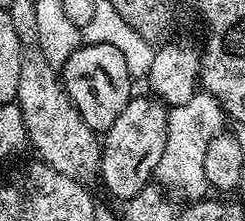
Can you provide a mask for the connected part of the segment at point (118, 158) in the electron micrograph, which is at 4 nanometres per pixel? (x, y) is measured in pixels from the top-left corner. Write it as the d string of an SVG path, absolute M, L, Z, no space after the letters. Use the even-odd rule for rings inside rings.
M137 94L128 102L126 109L122 109L114 125L103 132L98 177L118 201L134 197L134 193L139 193L147 183L153 182L162 149L166 149L168 112L169 108L151 94Z

